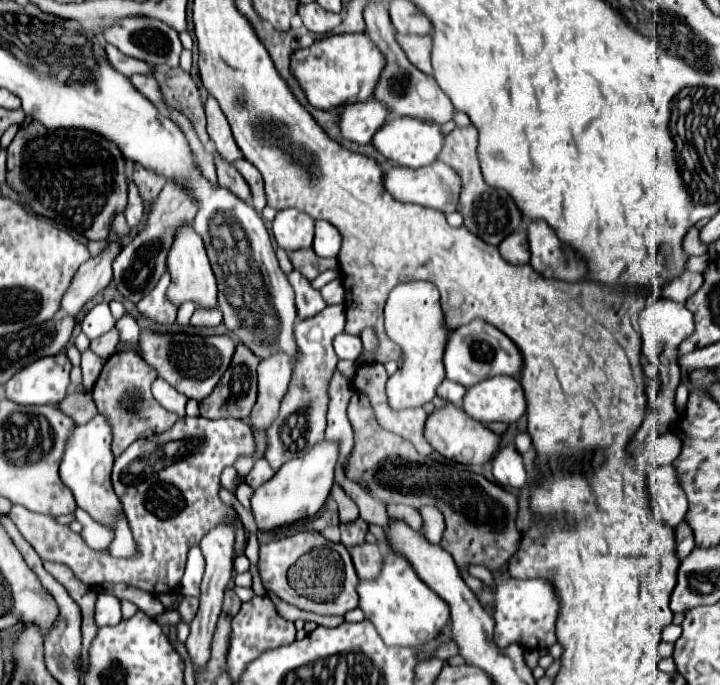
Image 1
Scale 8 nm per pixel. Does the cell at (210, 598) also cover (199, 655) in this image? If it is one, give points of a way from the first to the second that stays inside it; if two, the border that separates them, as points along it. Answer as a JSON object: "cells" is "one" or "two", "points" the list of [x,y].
{"cells":"one","points":[[204,627]]}

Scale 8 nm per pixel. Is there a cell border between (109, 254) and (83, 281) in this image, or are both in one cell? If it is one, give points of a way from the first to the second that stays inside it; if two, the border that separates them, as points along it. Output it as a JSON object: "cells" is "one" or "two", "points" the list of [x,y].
{"cells":"one","points":[[88,281]]}

